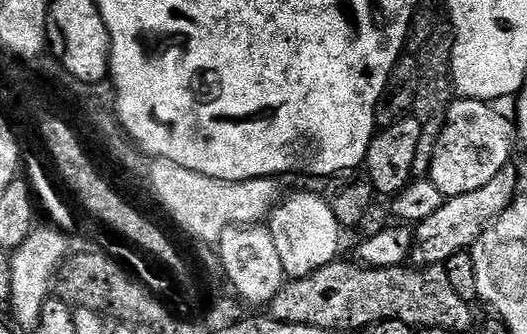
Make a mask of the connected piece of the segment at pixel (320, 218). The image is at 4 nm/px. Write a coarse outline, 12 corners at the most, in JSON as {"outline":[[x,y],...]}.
{"outline":[[318,193],[271,211],[284,275],[304,278],[338,259],[341,227]]}

